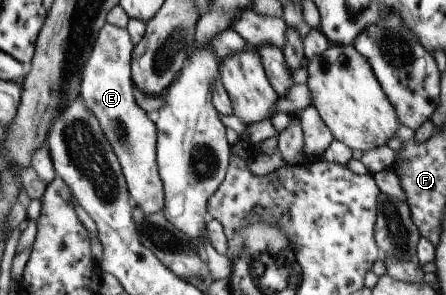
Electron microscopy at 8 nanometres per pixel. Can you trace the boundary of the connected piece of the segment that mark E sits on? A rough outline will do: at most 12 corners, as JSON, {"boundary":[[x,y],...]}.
{"boundary":[[106,21],[79,99],[132,203],[162,209],[155,125],[136,104],[126,28]]}

